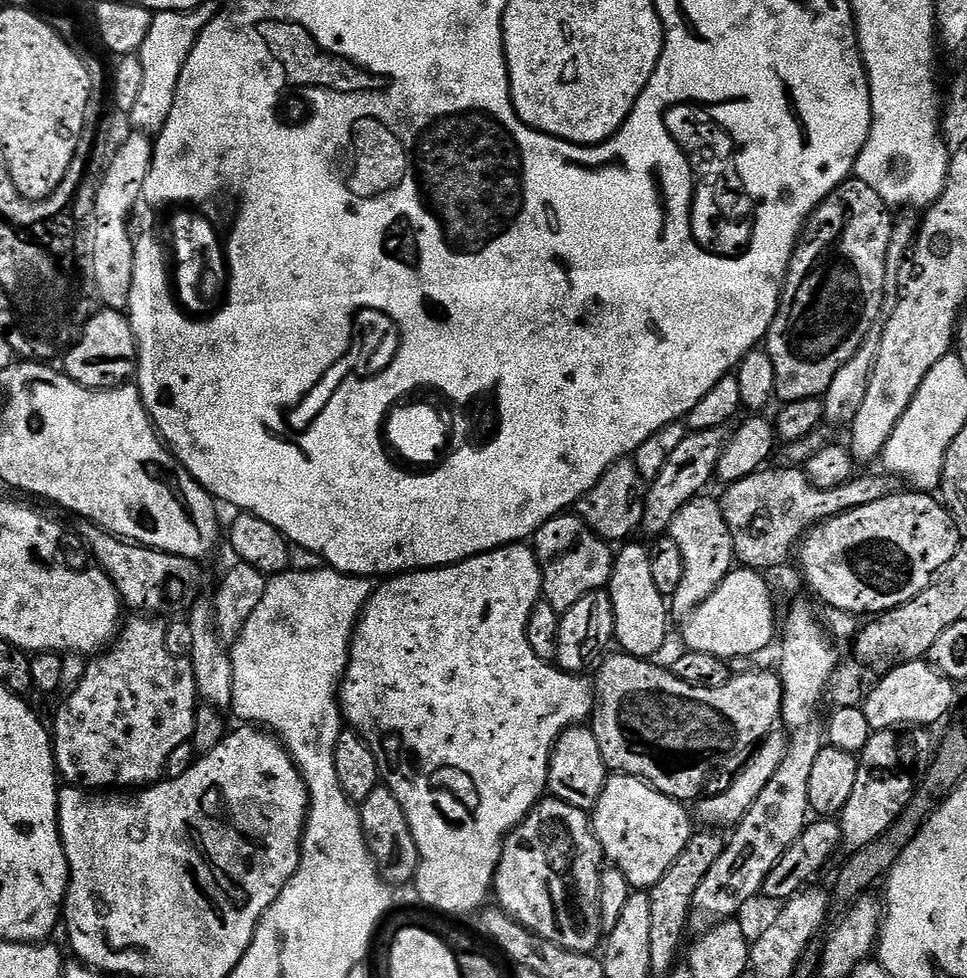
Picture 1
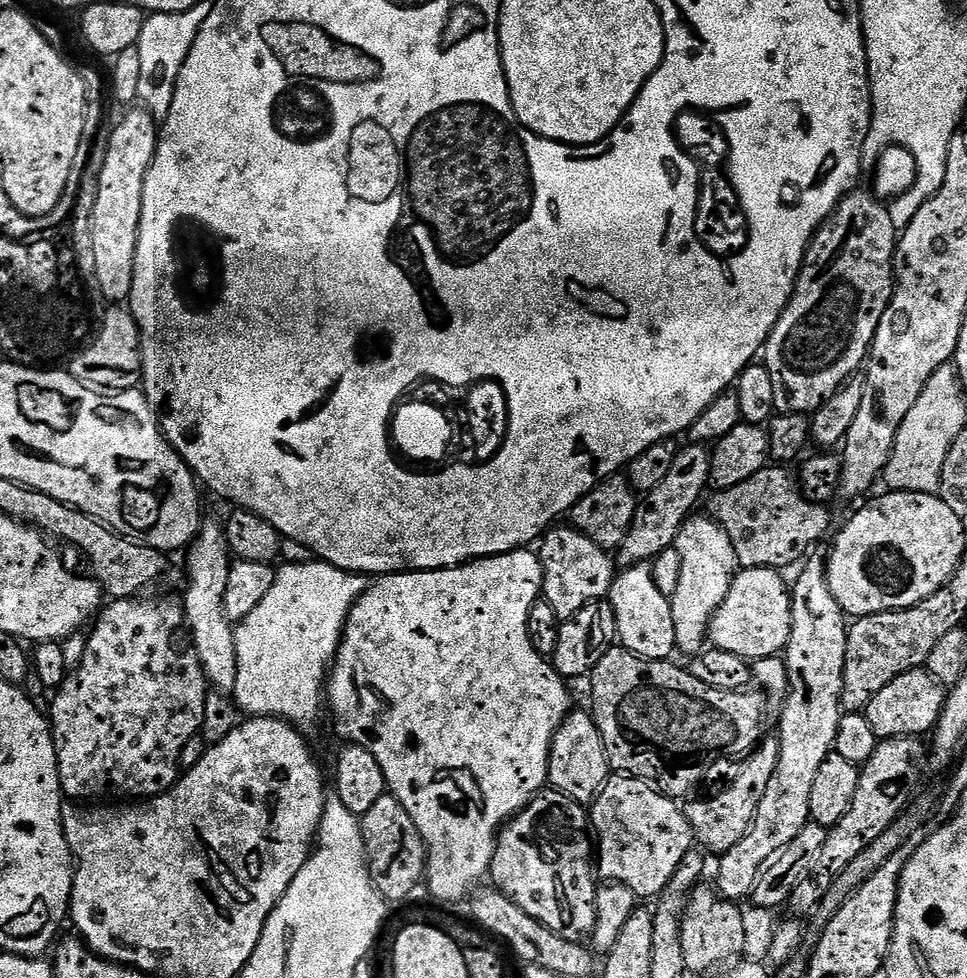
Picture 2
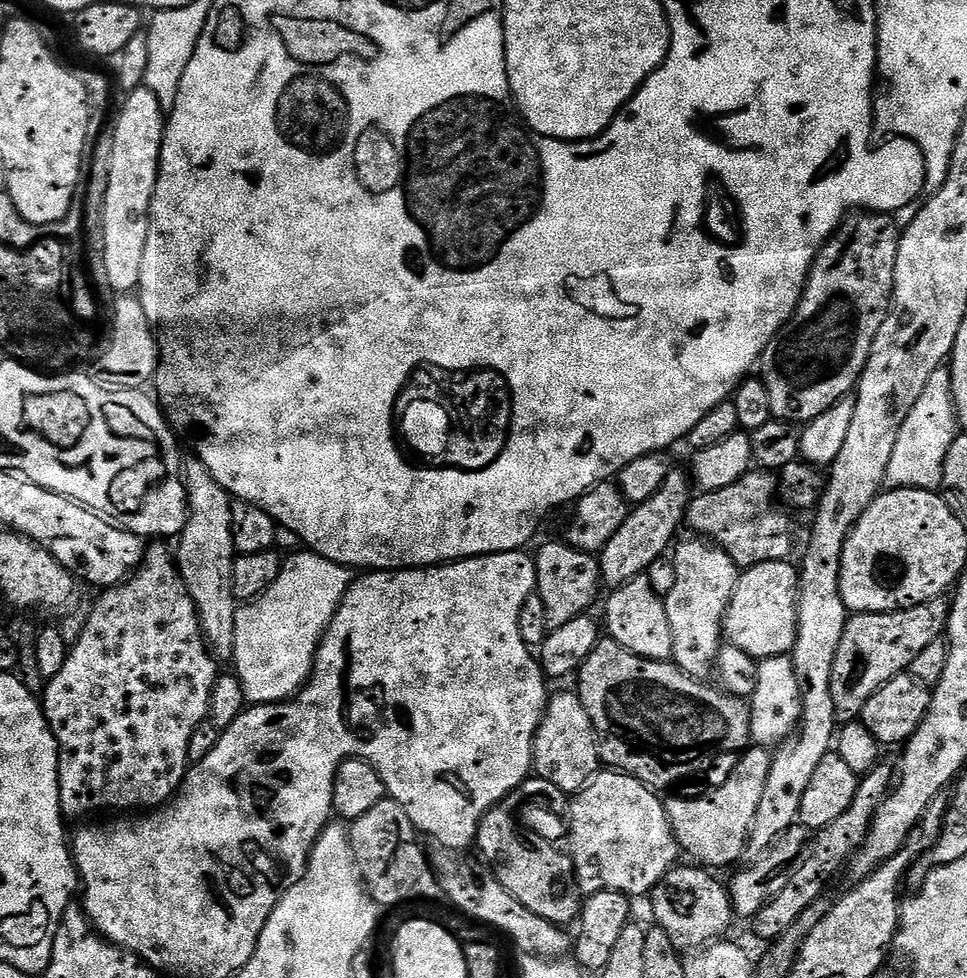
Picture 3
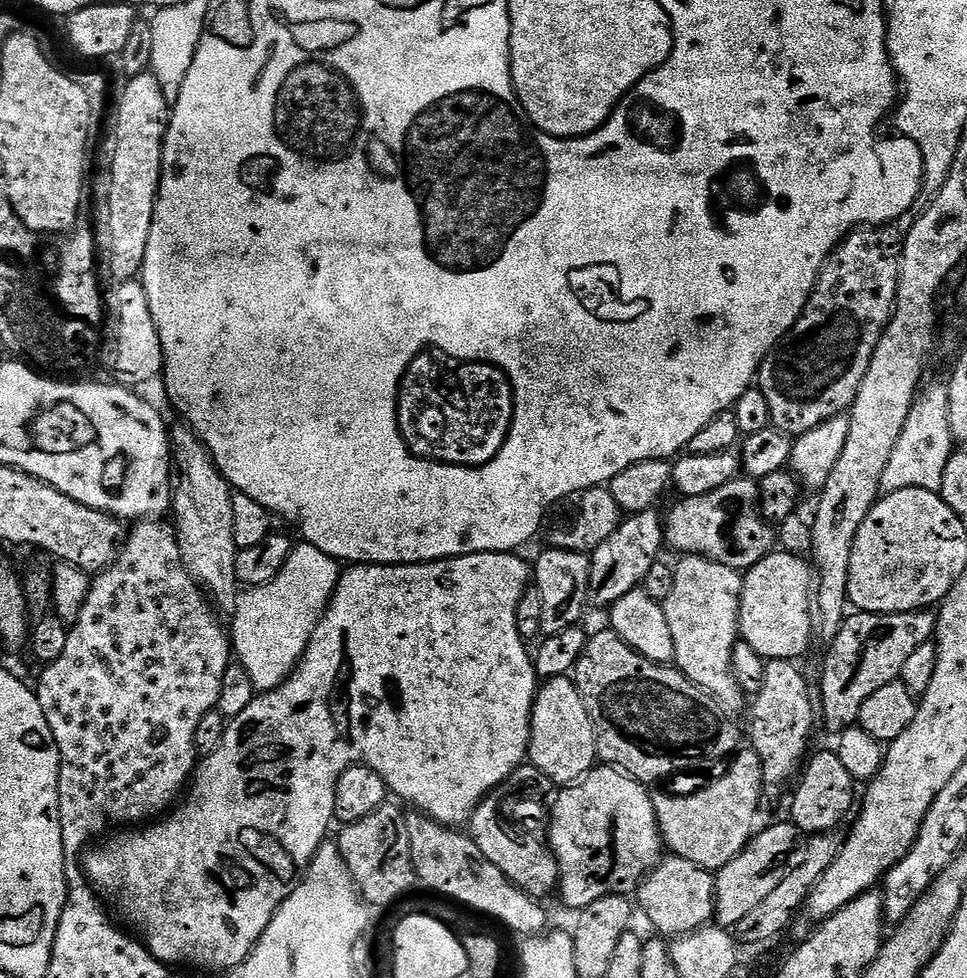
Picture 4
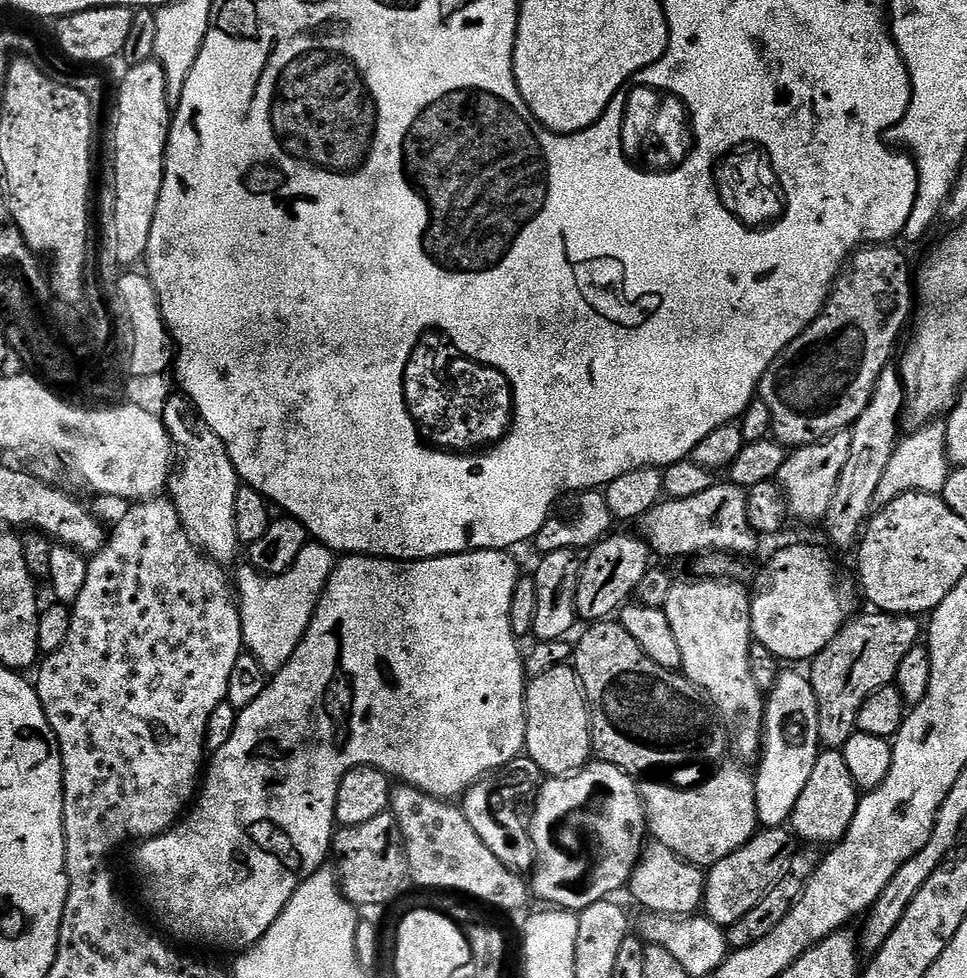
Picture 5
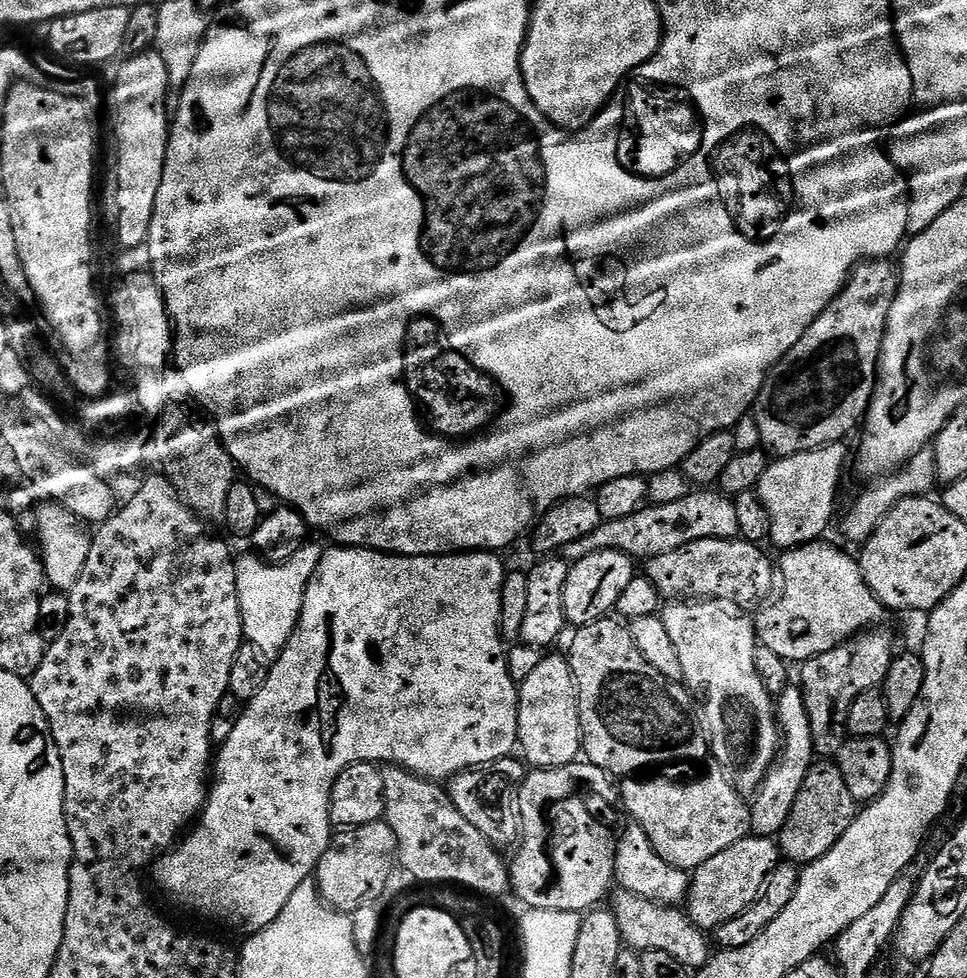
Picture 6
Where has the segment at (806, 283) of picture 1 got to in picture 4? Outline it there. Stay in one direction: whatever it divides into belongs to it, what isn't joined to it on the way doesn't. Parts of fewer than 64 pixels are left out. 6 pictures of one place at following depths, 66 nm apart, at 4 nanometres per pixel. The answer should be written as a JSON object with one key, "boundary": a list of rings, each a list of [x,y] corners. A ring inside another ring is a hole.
{"boundary":[[[861,226],[825,260],[804,312],[788,335],[760,364],[758,387],[762,394],[766,394],[766,402],[770,405],[771,427],[795,438],[851,409],[862,386],[862,378],[866,378],[866,370],[870,370],[874,350],[896,308],[900,259],[904,257],[904,237],[896,230],[892,226]]]}

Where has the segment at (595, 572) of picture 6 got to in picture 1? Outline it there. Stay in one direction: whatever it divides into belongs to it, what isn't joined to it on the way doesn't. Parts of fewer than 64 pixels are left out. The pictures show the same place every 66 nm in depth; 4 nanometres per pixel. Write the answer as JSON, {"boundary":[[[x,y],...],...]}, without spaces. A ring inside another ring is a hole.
{"boundary":[[[724,428],[704,430],[702,432],[689,432],[682,443],[670,454],[662,474],[649,487],[646,494],[646,510],[644,511],[643,531],[649,532],[652,538],[660,538],[667,533],[670,522],[674,522],[674,514],[686,506],[695,496],[701,495],[708,483],[713,483],[718,458],[722,454],[724,445],[728,442],[729,433]]]}

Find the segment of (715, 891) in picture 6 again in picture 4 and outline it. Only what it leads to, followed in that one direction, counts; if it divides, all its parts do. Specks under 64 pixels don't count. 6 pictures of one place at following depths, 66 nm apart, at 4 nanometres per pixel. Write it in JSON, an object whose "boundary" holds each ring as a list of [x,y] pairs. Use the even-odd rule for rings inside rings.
{"boundary":[[[791,822],[772,824],[769,828],[761,827],[754,839],[742,850],[742,854],[738,854],[738,858],[726,862],[726,866],[715,873],[718,901],[715,923],[722,928],[735,929],[736,924],[742,922],[746,914],[750,914],[750,910],[755,910],[764,899],[770,898],[778,882],[782,882],[784,873],[788,871],[790,861],[801,844],[802,833]]]}

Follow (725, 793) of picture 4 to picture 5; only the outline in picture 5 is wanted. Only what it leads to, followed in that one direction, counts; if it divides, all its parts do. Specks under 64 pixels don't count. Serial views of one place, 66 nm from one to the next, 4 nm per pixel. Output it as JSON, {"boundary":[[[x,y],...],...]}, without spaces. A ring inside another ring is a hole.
{"boundary":[[[736,767],[740,768],[724,768],[721,772],[714,773],[705,784],[700,784],[697,788],[671,788],[668,784],[641,783],[640,797],[644,803],[644,818],[651,839],[669,848],[676,856],[705,870],[722,862],[722,858],[734,854],[734,850],[750,843],[758,831],[755,808],[756,777],[751,771],[748,773],[744,769],[747,767]]]}

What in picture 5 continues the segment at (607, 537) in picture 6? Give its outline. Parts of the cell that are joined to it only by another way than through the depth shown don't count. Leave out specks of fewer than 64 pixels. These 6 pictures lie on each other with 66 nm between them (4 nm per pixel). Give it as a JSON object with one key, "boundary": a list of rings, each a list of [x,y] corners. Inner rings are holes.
{"boundary":[[[714,482],[710,490],[694,494],[694,498],[669,500],[655,504],[639,521],[638,528],[644,531],[643,543],[660,556],[699,557],[709,552],[722,552],[737,558],[748,555],[762,543],[761,537],[750,526],[746,514],[747,491],[731,482]]]}

